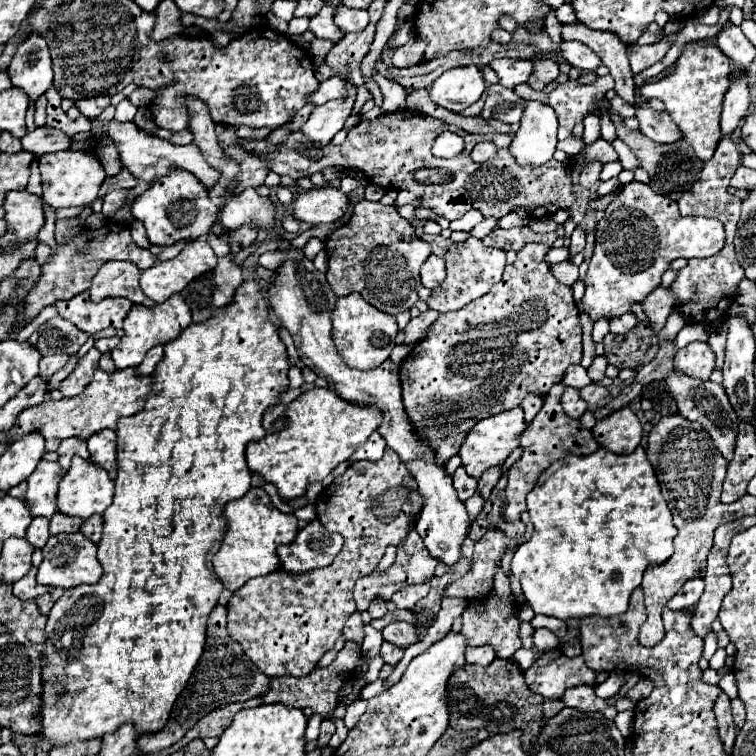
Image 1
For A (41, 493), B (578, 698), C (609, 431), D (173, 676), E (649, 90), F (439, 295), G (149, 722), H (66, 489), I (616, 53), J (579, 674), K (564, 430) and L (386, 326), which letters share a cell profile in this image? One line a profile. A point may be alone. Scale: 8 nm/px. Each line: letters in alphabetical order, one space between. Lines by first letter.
A
B
C
D G
E
F
H
I
J
K
L

